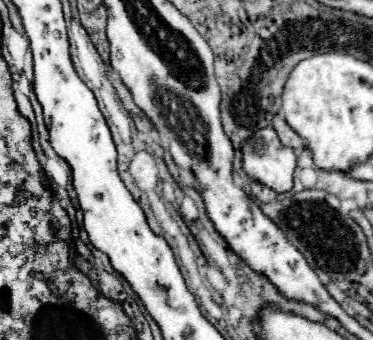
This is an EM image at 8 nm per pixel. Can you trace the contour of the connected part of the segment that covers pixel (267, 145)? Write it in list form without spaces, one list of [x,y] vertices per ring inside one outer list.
[[[274,128],[258,130],[242,148],[244,170],[252,180],[262,182],[274,192],[290,192],[294,186],[296,154],[284,146]]]

